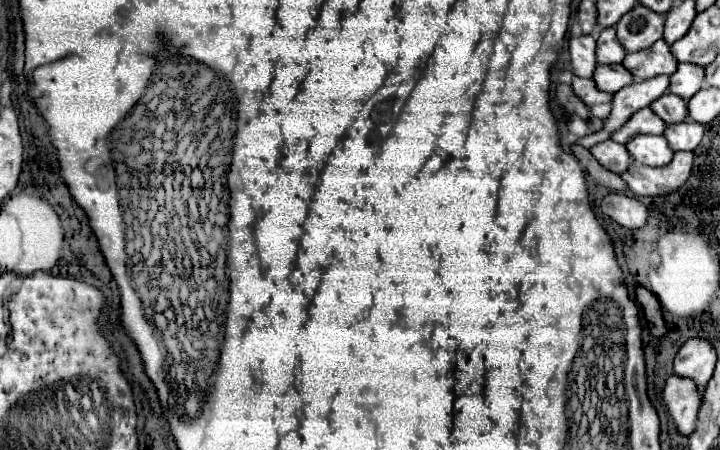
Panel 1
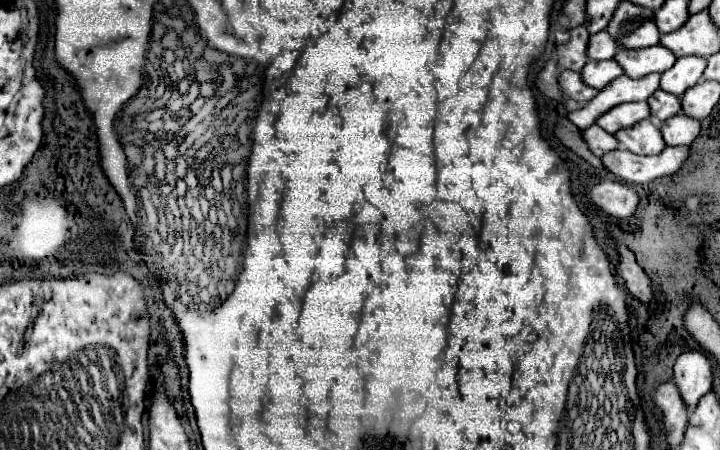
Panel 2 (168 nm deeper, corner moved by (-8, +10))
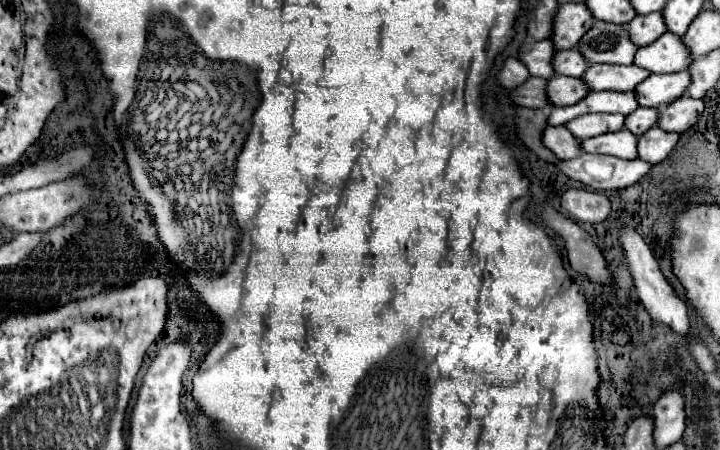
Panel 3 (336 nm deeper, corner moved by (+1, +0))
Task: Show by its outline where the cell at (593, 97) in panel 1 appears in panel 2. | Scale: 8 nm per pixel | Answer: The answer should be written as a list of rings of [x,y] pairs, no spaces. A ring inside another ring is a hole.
[[[562,70],[562,74],[560,74],[560,86],[566,92],[566,96],[570,96],[574,100],[592,100],[598,94],[596,88],[590,88],[582,80],[580,72],[572,72],[572,70]]]

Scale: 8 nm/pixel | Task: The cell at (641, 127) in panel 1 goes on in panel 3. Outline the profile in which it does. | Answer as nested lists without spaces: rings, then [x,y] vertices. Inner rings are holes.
[[[585,114],[579,118],[573,118],[565,124],[565,128],[575,134],[575,138],[591,138],[607,132],[617,132],[623,128],[625,116],[619,114]]]

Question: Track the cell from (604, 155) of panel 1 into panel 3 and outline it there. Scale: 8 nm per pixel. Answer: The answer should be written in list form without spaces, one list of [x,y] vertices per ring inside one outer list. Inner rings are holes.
[[[547,126],[543,130],[543,146],[549,148],[559,160],[571,160],[575,156],[579,156],[579,140],[569,134],[569,130],[565,126]]]

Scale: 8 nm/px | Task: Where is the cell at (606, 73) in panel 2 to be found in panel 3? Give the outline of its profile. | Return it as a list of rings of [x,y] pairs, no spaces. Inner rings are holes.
[[[553,76],[547,80],[545,88],[547,100],[551,106],[571,106],[589,94],[587,86],[579,78]]]

